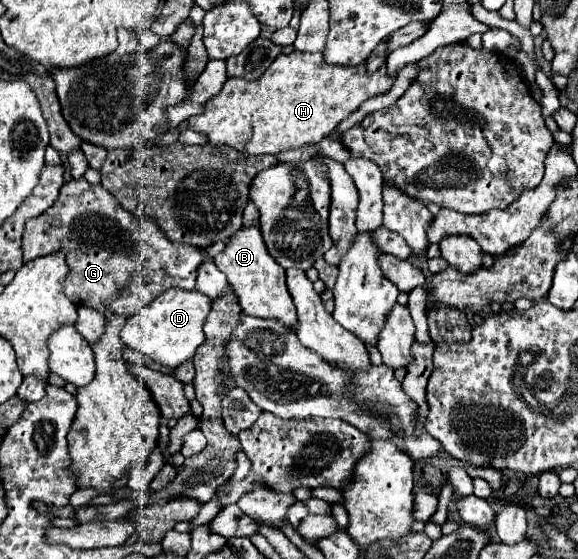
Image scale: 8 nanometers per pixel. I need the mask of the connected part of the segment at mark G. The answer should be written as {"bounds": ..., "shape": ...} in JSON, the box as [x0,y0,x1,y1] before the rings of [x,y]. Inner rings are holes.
{"bounds":[22,178,208,316],"shape":[[[84,178],[72,180],[60,188],[60,196],[56,204],[52,204],[42,216],[32,218],[26,222],[24,238],[22,238],[22,250],[24,260],[34,260],[38,256],[46,256],[58,250],[72,252],[72,272],[64,280],[64,290],[70,296],[70,300],[78,306],[90,306],[100,310],[102,304],[108,300],[108,306],[116,310],[118,314],[132,316],[146,304],[150,304],[156,296],[160,296],[168,288],[186,288],[192,290],[196,282],[196,270],[198,266],[208,260],[200,248],[188,246],[188,244],[172,244],[154,222],[142,222],[134,214],[120,208],[118,200],[110,192],[106,192],[102,186],[90,186]],[[144,270],[146,286],[130,286],[132,272]]]}

